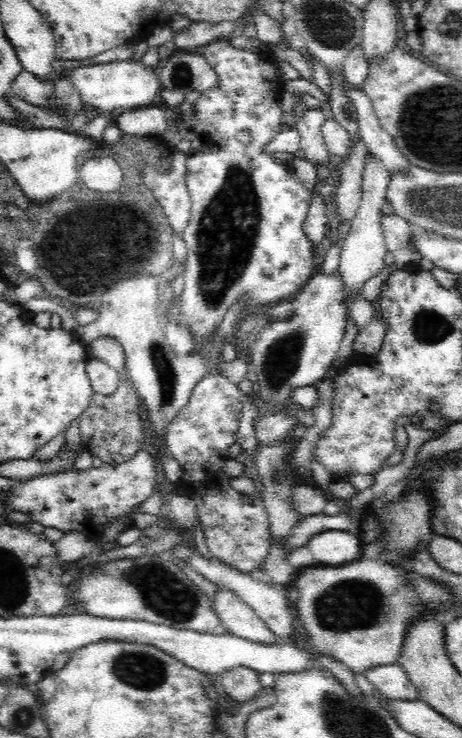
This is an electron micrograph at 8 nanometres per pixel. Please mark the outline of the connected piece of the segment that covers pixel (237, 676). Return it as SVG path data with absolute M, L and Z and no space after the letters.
M237 667L222 674L221 683L226 694L240 706L255 698L262 686L255 670Z

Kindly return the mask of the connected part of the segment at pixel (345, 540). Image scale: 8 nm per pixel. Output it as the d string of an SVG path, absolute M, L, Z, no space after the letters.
M325 530L315 534L306 546L317 562L342 564L360 556L360 539L355 533L344 530Z

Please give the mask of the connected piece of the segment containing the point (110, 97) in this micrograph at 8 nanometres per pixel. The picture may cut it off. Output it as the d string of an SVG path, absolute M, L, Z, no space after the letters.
M128 55L123 61L98 63L71 69L68 76L74 88L78 89L82 102L98 108L102 113L118 109L131 110L150 105L164 89L156 70L143 65L141 61L132 61Z

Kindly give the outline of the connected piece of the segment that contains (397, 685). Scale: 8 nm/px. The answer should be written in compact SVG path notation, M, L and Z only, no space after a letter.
M397 663L368 669L365 676L389 700L416 701L419 698L418 689Z

